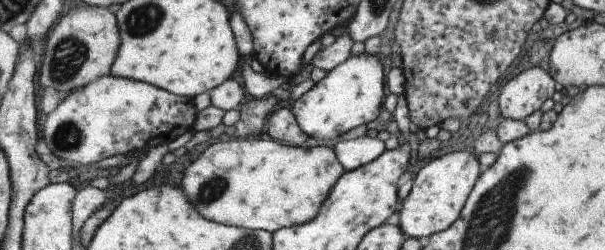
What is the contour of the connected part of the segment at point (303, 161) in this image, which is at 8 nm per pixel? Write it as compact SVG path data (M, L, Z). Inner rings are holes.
M234 138L207 147L188 166L181 185L205 218L274 233L315 220L345 171L334 148L291 146L273 138Z

